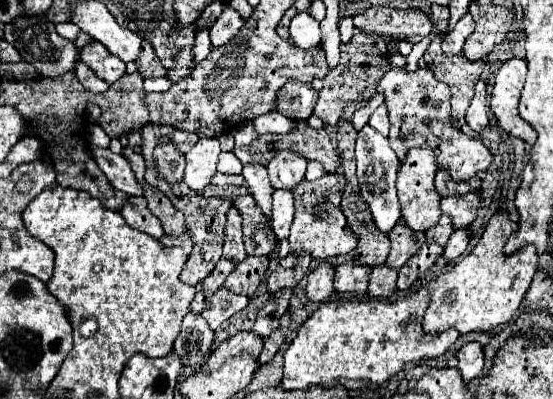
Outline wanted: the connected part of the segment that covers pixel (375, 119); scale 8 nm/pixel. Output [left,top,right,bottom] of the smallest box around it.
[370,104,390,136]

